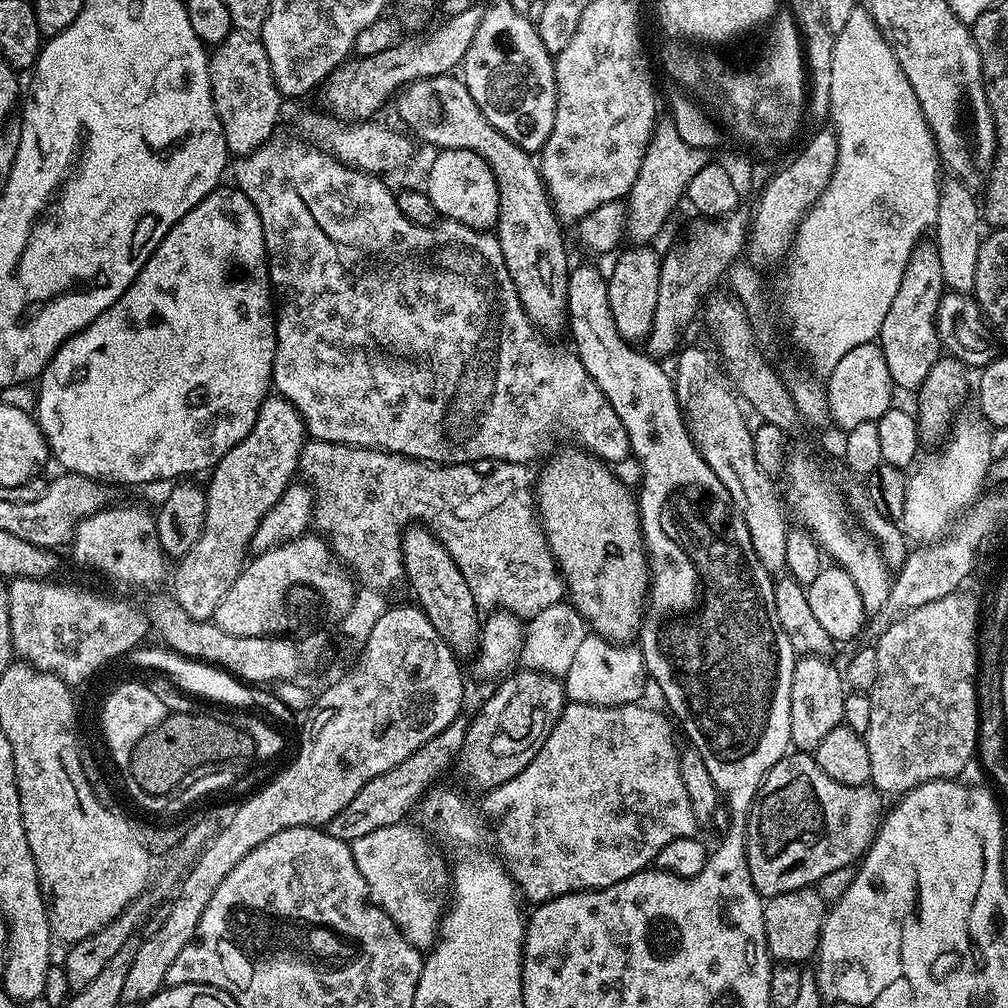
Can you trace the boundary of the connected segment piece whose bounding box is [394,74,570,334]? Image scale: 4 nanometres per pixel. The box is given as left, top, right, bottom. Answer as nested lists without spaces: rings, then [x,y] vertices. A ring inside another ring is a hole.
[[[447,74],[443,76],[434,76],[427,79],[427,82],[418,82],[408,87],[405,87],[403,91],[395,97],[394,105],[396,104],[396,112],[414,128],[419,136],[425,140],[428,144],[433,144],[433,149],[443,150],[445,148],[453,148],[454,150],[470,150],[471,152],[478,152],[483,154],[489,166],[492,168],[493,174],[496,176],[498,182],[498,190],[500,191],[500,213],[496,219],[496,226],[494,229],[494,235],[496,241],[500,243],[500,249],[502,250],[502,258],[504,264],[508,267],[508,273],[510,278],[514,282],[516,287],[516,293],[520,299],[520,304],[524,308],[524,313],[530,318],[530,322],[535,324],[537,329],[541,333],[549,334],[548,332],[564,332],[568,323],[568,274],[570,271],[570,263],[568,264],[568,252],[564,249],[564,240],[560,234],[561,223],[558,221],[555,208],[552,207],[552,201],[548,199],[548,190],[544,187],[544,177],[540,175],[540,169],[537,161],[533,159],[529,153],[522,151],[514,142],[510,142],[508,138],[503,136],[494,126],[490,126],[490,122],[482,114],[482,110],[478,110],[478,102],[474,102],[474,98],[470,98],[470,90],[466,90],[463,79],[457,78],[455,75]]]

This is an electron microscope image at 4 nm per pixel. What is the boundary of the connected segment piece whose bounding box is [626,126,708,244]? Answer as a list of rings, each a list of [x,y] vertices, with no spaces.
[[[672,126],[661,127],[657,136],[649,143],[644,152],[642,166],[639,167],[638,178],[632,183],[626,198],[626,234],[638,244],[650,244],[664,226],[670,210],[683,199],[688,189],[690,178],[698,174],[702,166],[707,164],[708,156],[704,152],[696,156],[693,149],[679,139],[677,129]]]

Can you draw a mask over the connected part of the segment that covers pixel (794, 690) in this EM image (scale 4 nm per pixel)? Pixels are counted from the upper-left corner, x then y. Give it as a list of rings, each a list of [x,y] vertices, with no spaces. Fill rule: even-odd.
[[[800,656],[790,682],[790,734],[793,749],[815,753],[818,742],[844,723],[843,700],[846,687],[841,681],[841,669],[823,656]]]

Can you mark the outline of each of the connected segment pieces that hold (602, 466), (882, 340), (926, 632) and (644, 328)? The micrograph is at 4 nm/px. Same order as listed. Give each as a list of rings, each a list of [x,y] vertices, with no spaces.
[[[573,447],[554,453],[540,477],[535,477],[538,523],[564,577],[567,599],[585,625],[613,644],[632,642],[637,639],[650,596],[650,556],[640,528],[642,509],[637,493],[631,492],[605,461]]]
[[[935,243],[923,244],[912,249],[910,258],[902,270],[902,282],[894,294],[894,302],[890,302],[886,318],[882,318],[882,330],[878,337],[882,354],[886,354],[886,366],[890,366],[890,378],[897,389],[919,388],[939,355],[936,311],[946,289],[942,278],[942,262],[936,253]]]
[[[954,591],[897,615],[896,621],[881,634],[880,641],[875,641],[877,678],[870,691],[869,728],[862,735],[866,750],[870,750],[870,783],[881,794],[903,794],[931,780],[959,777],[977,755],[977,635],[981,626],[982,602],[980,606],[974,593],[964,591]]]
[[[630,246],[616,260],[612,273],[607,273],[608,301],[610,302],[610,314],[614,314],[614,326],[618,326],[618,334],[629,342],[647,341],[648,332],[654,322],[654,306],[658,300],[658,278],[660,277],[661,253],[656,253],[652,246]]]

